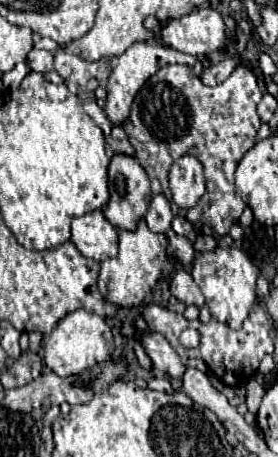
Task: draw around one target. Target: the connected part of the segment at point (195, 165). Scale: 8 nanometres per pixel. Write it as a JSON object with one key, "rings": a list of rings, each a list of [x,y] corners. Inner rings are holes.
{"rings":[[[181,157],[175,161],[169,173],[169,187],[173,193],[173,201],[189,209],[193,207],[199,197],[205,193],[205,177],[203,177],[203,165],[195,161],[195,157]]]}

